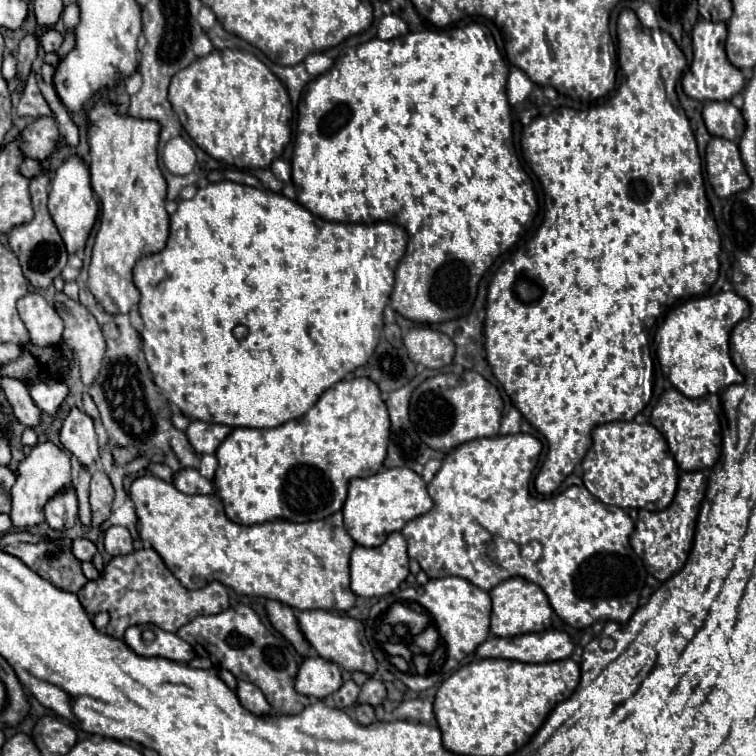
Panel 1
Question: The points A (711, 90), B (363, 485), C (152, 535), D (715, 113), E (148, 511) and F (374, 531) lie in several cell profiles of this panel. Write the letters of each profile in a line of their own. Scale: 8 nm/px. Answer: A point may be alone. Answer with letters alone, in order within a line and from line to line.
A
B F
C E
D

